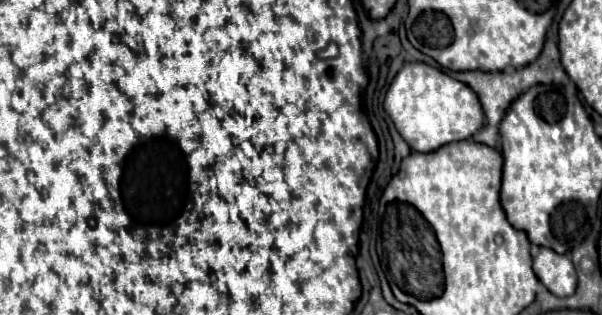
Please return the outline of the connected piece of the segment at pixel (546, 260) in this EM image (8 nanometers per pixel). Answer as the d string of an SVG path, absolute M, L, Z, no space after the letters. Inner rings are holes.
M540 248L538 256L534 256L534 272L556 296L570 296L576 290L576 270L572 260L564 254Z

